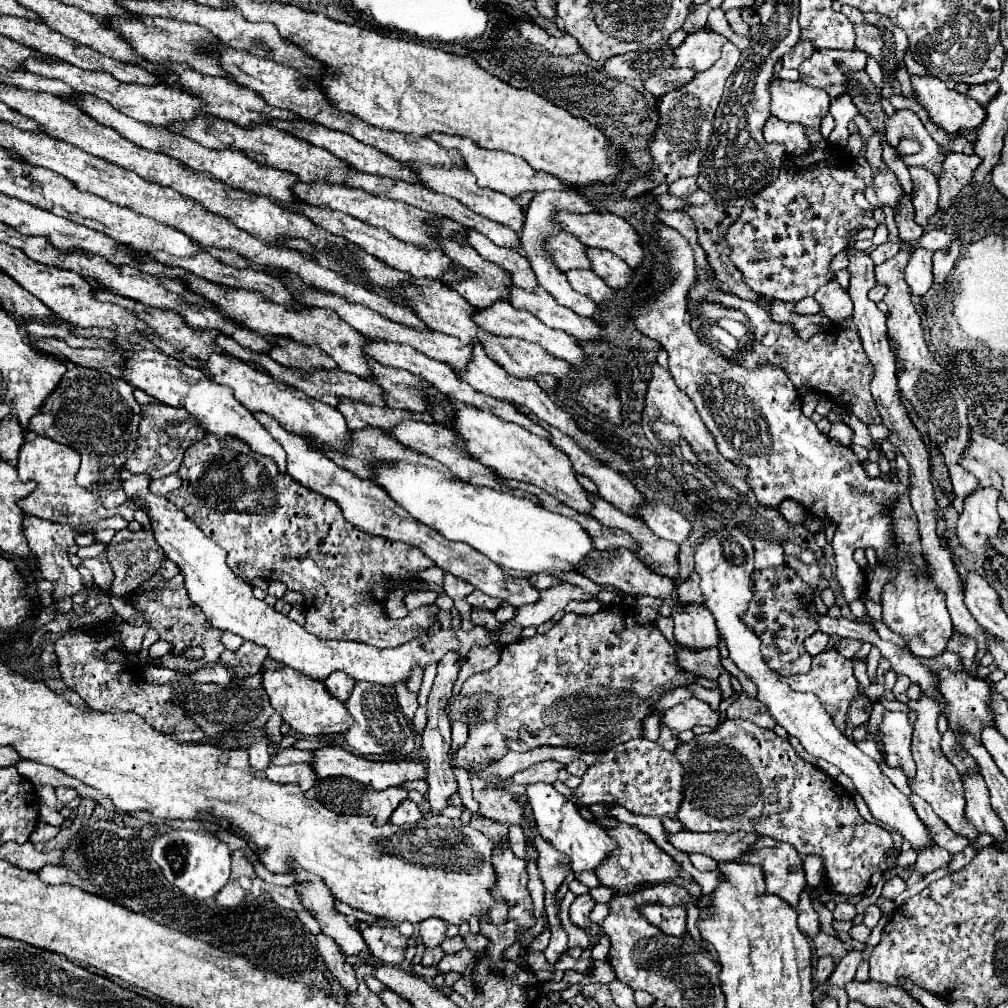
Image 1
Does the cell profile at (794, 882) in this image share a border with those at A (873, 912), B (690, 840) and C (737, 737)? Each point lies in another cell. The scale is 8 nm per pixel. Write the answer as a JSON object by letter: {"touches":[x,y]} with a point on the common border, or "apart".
{"A":"apart","B":{"touches":[749,848]},"C":{"touches":[784,841]}}

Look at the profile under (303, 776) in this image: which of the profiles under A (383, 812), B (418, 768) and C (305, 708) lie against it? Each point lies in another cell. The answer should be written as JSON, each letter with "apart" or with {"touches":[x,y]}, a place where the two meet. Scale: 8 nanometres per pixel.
{"A":{"touches":[311,786]},"B":{"touches":[314,770]},"C":"apart"}

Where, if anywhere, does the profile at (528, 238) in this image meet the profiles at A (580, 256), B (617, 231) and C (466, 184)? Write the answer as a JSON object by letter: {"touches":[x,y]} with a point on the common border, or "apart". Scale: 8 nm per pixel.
{"A":{"touches":[552,253]},"B":{"touches":[554,217]},"C":{"touches":[524,221]}}

